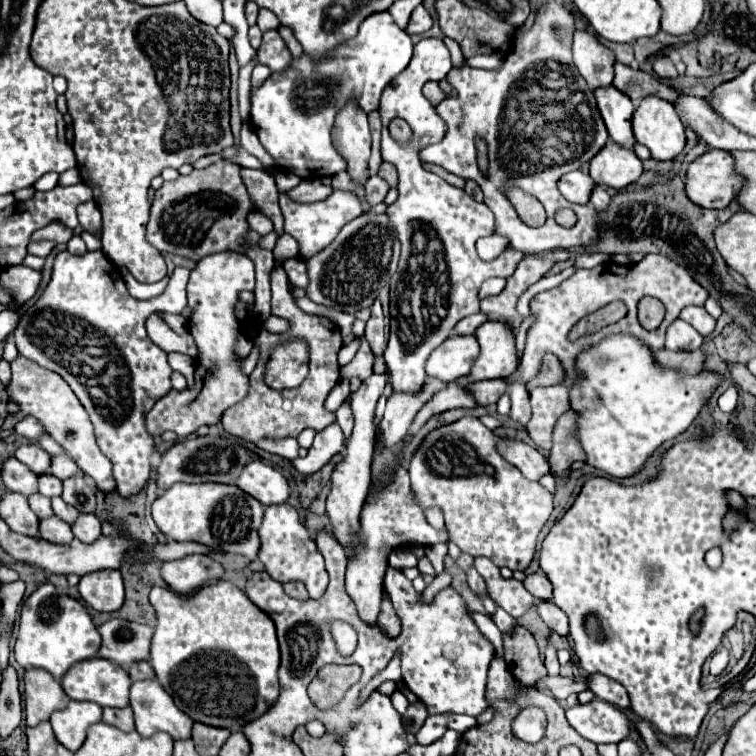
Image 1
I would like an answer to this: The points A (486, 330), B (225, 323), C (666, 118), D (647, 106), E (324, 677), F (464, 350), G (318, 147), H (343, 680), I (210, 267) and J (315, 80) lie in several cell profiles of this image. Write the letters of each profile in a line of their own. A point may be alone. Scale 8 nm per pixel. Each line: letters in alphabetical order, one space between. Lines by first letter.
A
B I
C D
E H
F
G J

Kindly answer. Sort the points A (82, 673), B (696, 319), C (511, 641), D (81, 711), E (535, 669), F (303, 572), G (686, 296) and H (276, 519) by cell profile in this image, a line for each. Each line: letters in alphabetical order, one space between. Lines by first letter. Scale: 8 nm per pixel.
A
B
C E
D
F H
G

